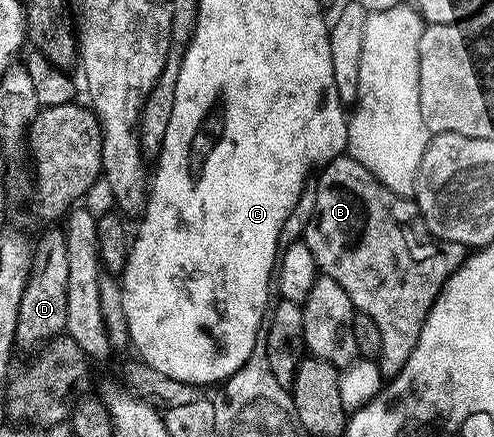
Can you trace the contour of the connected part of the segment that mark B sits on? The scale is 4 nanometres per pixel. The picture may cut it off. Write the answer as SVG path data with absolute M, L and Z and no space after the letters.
M341 157L332 165L326 166L322 171L325 172L322 173L321 180L316 180L315 183L315 209L311 213L311 217L305 226L303 236L304 243L310 247L320 274L330 275L335 281L339 281L339 285L343 285L347 297L353 302L354 308L363 313L367 313L367 317L371 317L371 321L375 321L375 325L379 329L379 334L383 336L381 356L375 361L377 366L381 369L382 376L392 377L398 375L403 369L407 357L411 357L411 349L415 349L415 341L419 341L419 333L427 321L427 313L432 309L434 301L439 297L442 286L448 281L450 275L455 274L455 272L465 264L467 248L461 243L452 243L451 241L438 239L436 235L432 235L428 225L425 223L425 218L423 218L420 211L417 210L416 202L414 202L412 198L395 193L390 187L379 182L379 180L369 172L368 166L366 166L362 160L352 157Z

